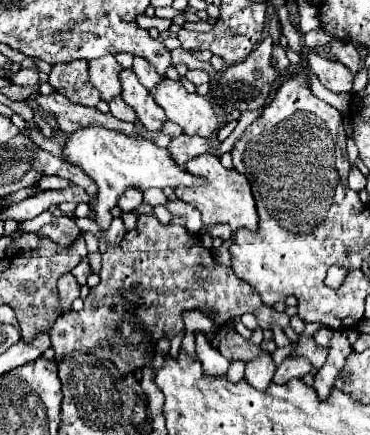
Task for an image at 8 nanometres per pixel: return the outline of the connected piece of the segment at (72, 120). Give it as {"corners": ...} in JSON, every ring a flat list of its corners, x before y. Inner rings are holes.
{"corners":[[54,91,54,97,52,95,42,95,38,93,36,95,36,103,52,113,60,125,60,129,64,133,72,131,72,127,80,127,80,125,88,125,88,123,98,123,102,127,108,127,108,129,116,129,116,131,124,131,126,135,138,135,138,129,134,123,126,123,126,121,120,121,116,117,112,117,110,113,100,113,98,109,92,109,92,107,82,107,82,105,76,105,76,103,70,103,64,95,60,95,58,91]]}

